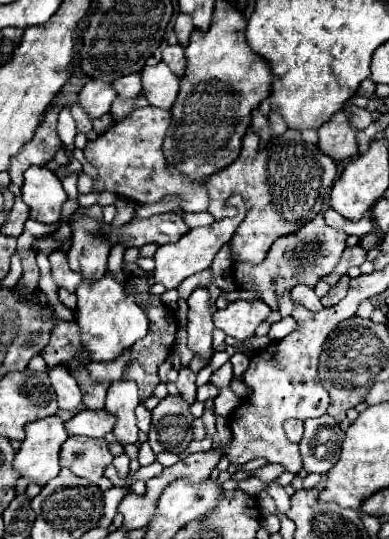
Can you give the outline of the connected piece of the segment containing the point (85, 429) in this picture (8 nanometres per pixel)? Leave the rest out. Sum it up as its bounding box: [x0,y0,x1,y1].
[66,409,114,437]

